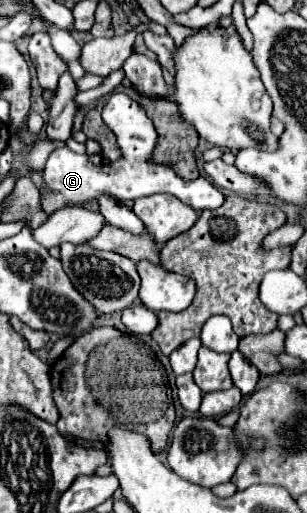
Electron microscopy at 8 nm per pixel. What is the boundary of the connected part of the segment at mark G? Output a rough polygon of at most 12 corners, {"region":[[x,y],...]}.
{"region":[[111,94],[101,116],[123,158],[51,152],[41,206],[177,196],[197,212],[223,192],[147,164],[157,140],[143,106]]}

